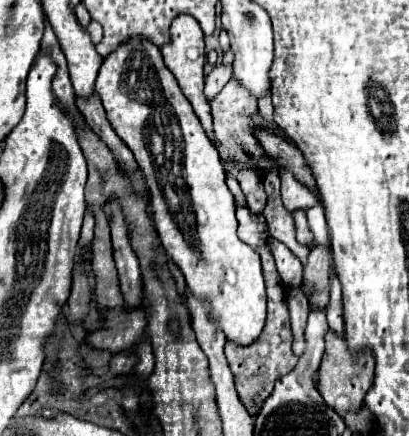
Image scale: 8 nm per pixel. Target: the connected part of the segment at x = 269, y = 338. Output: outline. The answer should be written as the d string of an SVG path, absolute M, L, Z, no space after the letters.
M258 247L256 251L262 257L262 269L264 269L266 291L268 291L266 327L262 331L262 337L258 337L258 341L254 341L248 347L226 343L226 359L228 359L228 365L234 373L236 391L238 391L240 401L246 405L250 415L254 415L254 409L258 405L262 405L262 401L272 393L276 379L290 373L298 361L298 357L292 353L292 331L290 331L290 317L288 317L288 307L286 307L286 291L282 287L282 281L280 281L276 267L274 267L272 253L268 247Z

